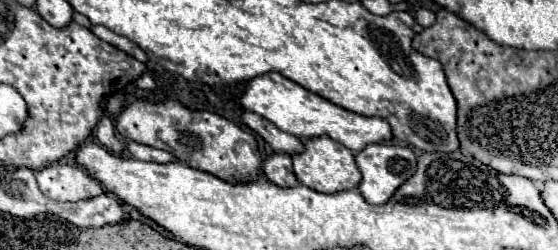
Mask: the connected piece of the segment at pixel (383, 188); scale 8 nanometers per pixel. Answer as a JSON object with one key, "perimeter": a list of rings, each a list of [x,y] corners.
{"perimeter":[[[384,142],[384,144],[370,144],[356,154],[356,166],[362,172],[362,182],[358,186],[360,194],[370,204],[386,204],[392,194],[416,172],[416,154],[408,146]]]}

